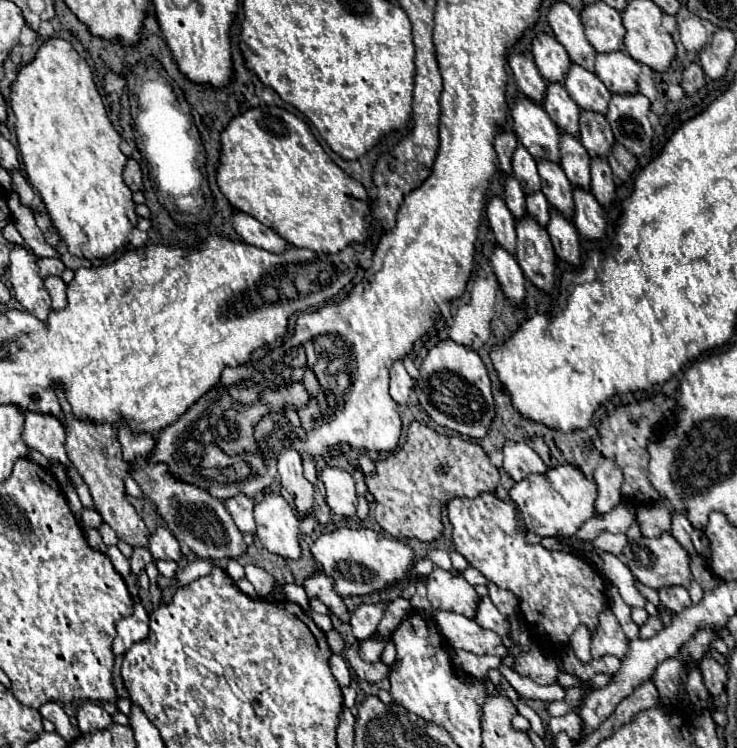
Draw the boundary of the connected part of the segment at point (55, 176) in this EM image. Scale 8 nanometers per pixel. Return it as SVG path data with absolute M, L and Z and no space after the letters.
M61 38L47 40L39 48L35 60L19 70L19 76L11 86L11 108L17 116L17 142L29 184L39 192L49 218L67 244L67 250L79 258L103 260L125 248L129 244L129 234L139 220L131 190L121 176L127 156L119 150L121 136L109 120L87 62L69 42Z

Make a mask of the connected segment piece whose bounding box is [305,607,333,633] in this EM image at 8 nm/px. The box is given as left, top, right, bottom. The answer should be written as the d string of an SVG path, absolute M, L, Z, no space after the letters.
M310 607L306 610L307 614L313 619L315 624L324 632L327 633L332 629L332 620L329 615L318 614L313 612Z

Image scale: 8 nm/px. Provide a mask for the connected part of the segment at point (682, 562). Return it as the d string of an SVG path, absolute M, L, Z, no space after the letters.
M667 532L661 534L659 538L641 536L639 540L631 540L625 548L625 564L629 566L635 580L639 580L641 584L651 586L655 590L659 590L663 586L685 586L685 588L689 588L689 584L693 580L689 552Z

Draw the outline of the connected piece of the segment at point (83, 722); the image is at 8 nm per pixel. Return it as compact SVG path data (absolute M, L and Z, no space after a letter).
M85 702L79 710L77 710L77 722L79 722L79 730L81 732L91 732L91 730L103 730L103 728L111 728L113 718L109 716L109 712L105 708L101 708L95 702Z

